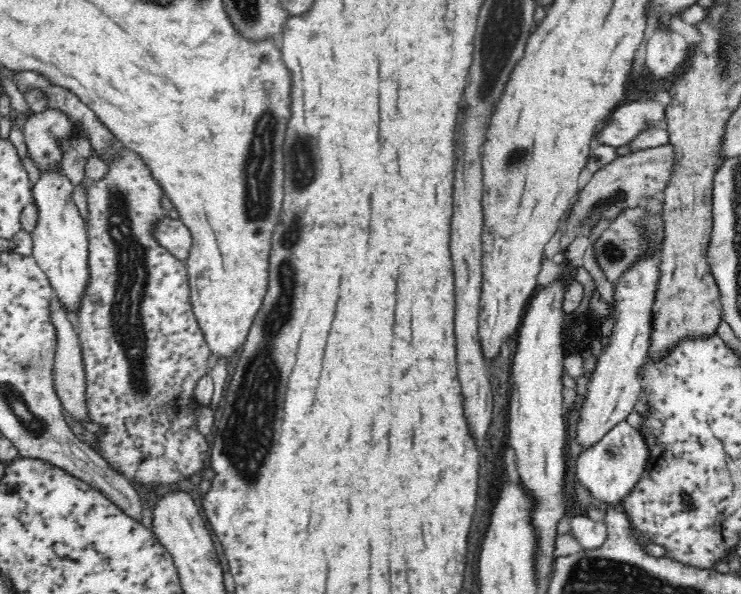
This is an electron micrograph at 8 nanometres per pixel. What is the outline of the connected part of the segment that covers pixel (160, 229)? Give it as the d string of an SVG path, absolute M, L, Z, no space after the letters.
M168 216L159 219L152 228L152 237L157 244L166 248L177 260L186 261L188 259L192 235L189 229L178 219L173 220Z

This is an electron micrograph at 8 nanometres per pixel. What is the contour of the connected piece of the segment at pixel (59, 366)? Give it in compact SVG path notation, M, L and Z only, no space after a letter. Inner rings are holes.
M66 309L54 310L52 312L52 323L56 327L57 345L54 357L55 377L54 386L64 410L68 412L78 422L91 422L87 409L86 377L83 363L81 343L75 326L75 322L66 313Z

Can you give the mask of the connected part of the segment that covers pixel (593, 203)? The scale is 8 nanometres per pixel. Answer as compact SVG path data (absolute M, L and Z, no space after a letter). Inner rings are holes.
M667 145L647 148L626 155L616 156L613 161L592 173L592 178L584 188L579 190L570 208L568 222L560 236L560 252L580 236L590 236L597 224L604 228L618 218L624 210L632 210L650 198L660 197L668 185L668 178L674 164L674 147Z

